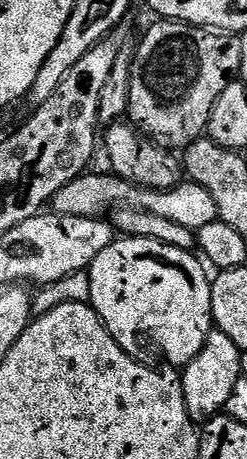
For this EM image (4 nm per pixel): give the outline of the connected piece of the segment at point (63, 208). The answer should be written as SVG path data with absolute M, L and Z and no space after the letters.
M84 173L79 178L69 181L56 193L53 200L53 211L56 215L72 215L73 217L101 217L114 212L121 207L132 207L145 213L154 213L157 217L166 217L176 225L185 225L185 228L198 232L218 220L217 205L213 197L201 185L190 181L178 183L173 189L151 191L147 187L138 187L135 183L125 181L114 173L107 175L91 175Z

